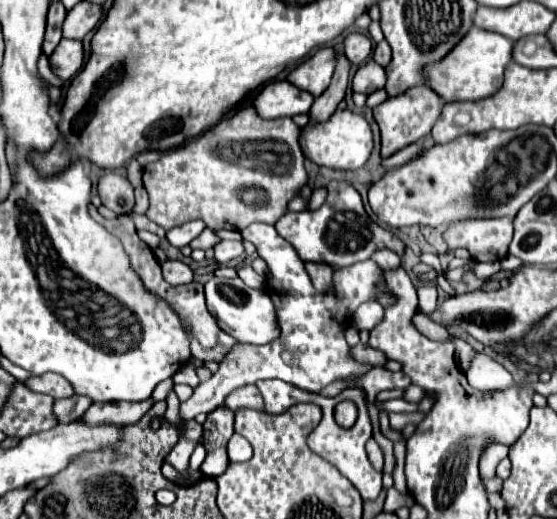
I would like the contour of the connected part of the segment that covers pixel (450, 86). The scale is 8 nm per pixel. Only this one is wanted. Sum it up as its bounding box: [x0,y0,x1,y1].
[427,27,515,101]

